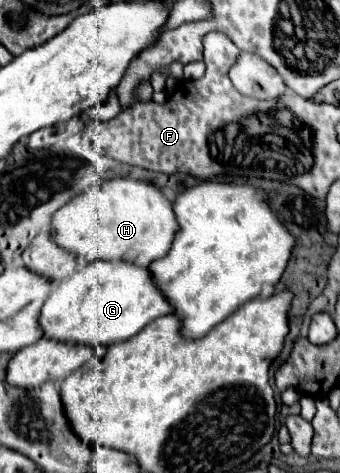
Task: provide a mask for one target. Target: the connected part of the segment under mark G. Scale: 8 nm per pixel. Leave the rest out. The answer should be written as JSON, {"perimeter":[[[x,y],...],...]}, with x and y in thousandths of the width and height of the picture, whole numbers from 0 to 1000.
{"perimeter":[[[276,550],[182,592],[135,630],[118,655],[118,698],[141,719],[247,732],[318,732],[376,719],[435,681],[500,664],[506,651],[453,605],[435,567],[406,567],[359,550]]]}

